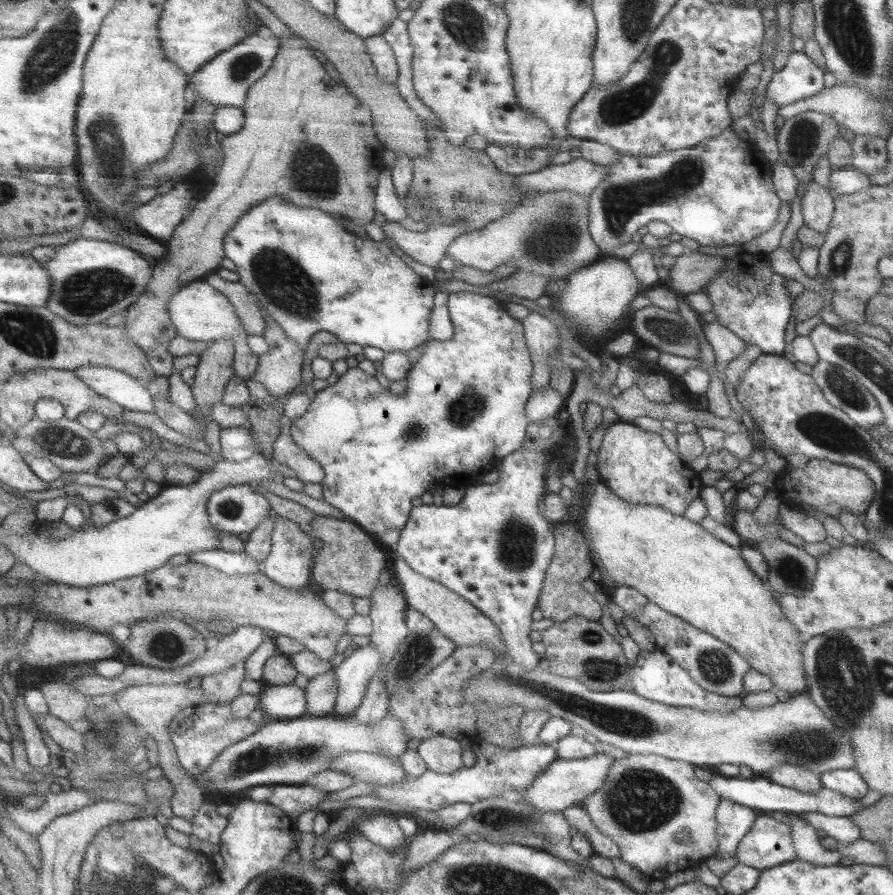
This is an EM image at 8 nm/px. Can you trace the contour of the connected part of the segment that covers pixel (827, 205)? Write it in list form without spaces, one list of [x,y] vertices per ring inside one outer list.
[[[812,182],[805,188],[800,202],[803,225],[825,235],[834,212],[834,196],[825,187]]]

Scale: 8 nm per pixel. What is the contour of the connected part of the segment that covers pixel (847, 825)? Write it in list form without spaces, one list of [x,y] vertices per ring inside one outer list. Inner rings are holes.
[[[820,812],[797,813],[796,815],[815,831],[821,830],[827,837],[835,839],[837,845],[847,846],[861,839],[859,827],[845,816],[827,816]]]

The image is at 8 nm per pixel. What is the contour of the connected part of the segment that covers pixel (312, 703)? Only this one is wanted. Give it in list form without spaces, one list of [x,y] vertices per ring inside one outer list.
[[[335,668],[328,670],[325,674],[320,674],[310,679],[307,694],[309,702],[308,714],[313,716],[331,715],[337,707],[338,674]]]

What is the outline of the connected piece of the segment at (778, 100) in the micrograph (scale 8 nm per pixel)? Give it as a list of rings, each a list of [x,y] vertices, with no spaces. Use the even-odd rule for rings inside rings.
[[[793,51],[785,66],[771,75],[764,100],[785,106],[809,98],[825,88],[824,72],[825,69],[811,62],[805,53]]]

